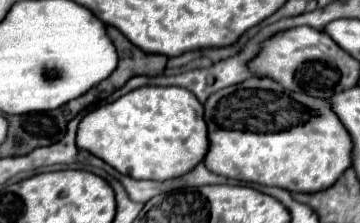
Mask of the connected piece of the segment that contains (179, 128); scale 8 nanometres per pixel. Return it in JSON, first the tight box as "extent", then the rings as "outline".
{"extent":[76,86,208,180],"outline":[[[142,86],[128,92],[112,104],[100,106],[86,114],[78,126],[76,144],[100,160],[108,162],[120,174],[138,178],[138,180],[170,180],[188,174],[194,166],[204,162],[208,152],[208,126],[204,120],[204,106],[198,98],[186,88],[174,86]]]}

